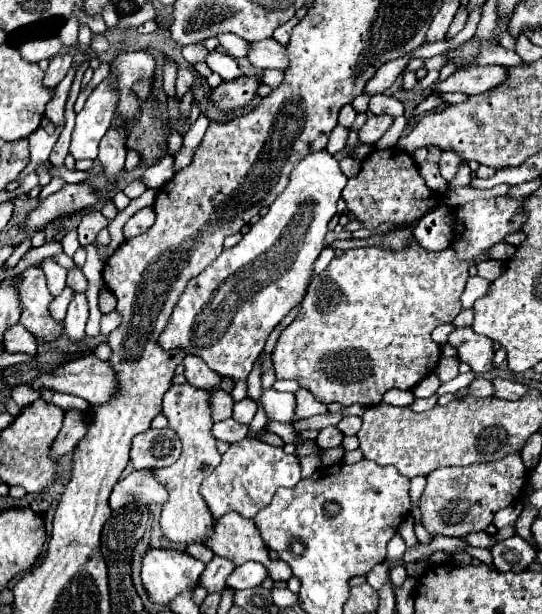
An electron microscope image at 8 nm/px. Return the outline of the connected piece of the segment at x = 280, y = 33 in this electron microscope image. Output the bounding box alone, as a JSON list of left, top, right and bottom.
[274,16,298,46]

